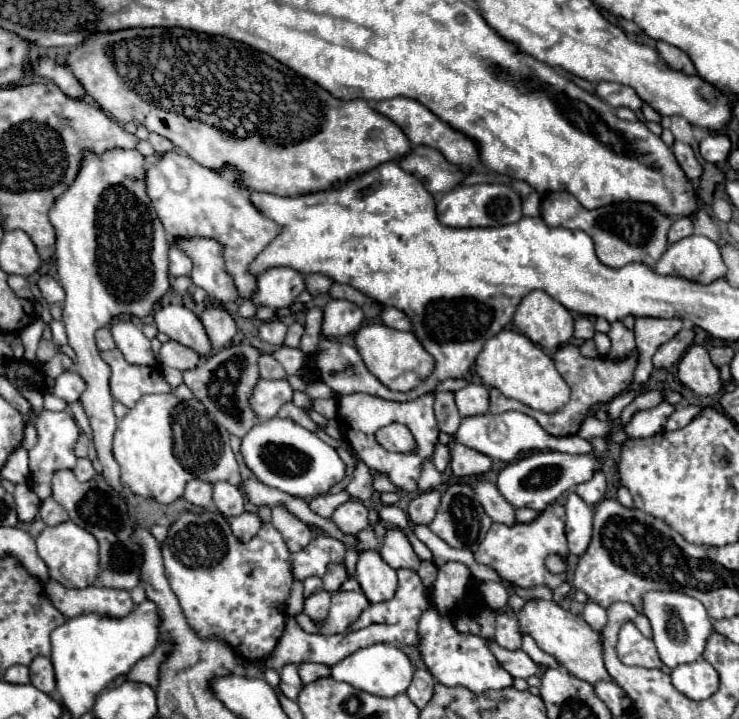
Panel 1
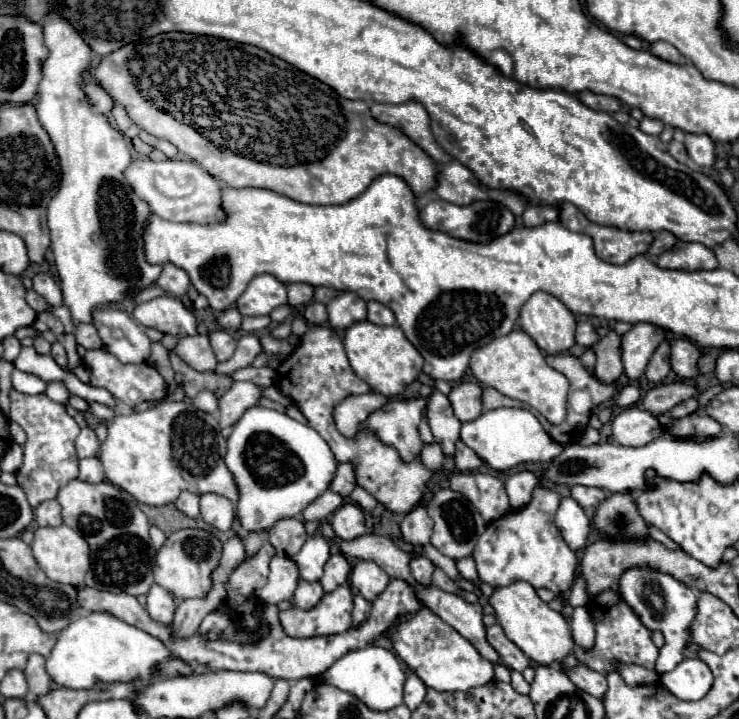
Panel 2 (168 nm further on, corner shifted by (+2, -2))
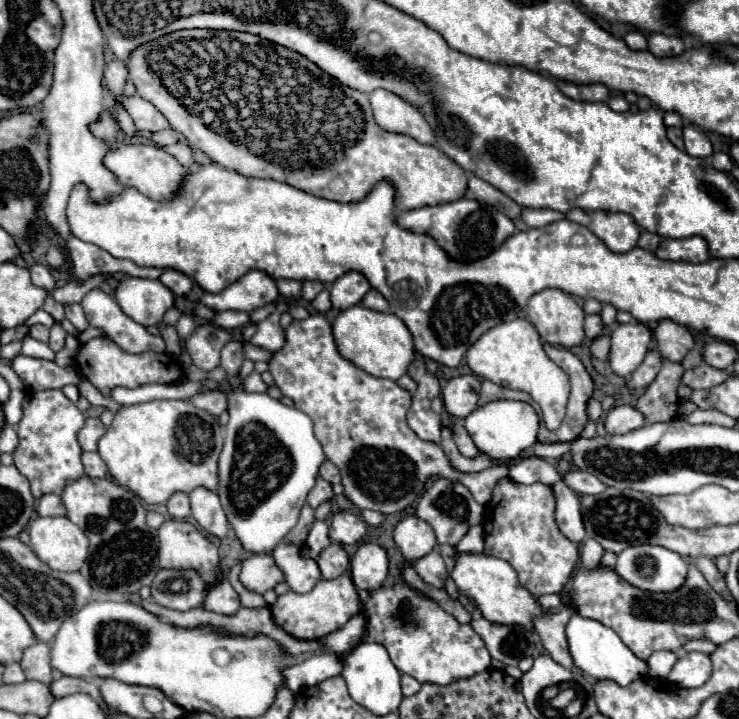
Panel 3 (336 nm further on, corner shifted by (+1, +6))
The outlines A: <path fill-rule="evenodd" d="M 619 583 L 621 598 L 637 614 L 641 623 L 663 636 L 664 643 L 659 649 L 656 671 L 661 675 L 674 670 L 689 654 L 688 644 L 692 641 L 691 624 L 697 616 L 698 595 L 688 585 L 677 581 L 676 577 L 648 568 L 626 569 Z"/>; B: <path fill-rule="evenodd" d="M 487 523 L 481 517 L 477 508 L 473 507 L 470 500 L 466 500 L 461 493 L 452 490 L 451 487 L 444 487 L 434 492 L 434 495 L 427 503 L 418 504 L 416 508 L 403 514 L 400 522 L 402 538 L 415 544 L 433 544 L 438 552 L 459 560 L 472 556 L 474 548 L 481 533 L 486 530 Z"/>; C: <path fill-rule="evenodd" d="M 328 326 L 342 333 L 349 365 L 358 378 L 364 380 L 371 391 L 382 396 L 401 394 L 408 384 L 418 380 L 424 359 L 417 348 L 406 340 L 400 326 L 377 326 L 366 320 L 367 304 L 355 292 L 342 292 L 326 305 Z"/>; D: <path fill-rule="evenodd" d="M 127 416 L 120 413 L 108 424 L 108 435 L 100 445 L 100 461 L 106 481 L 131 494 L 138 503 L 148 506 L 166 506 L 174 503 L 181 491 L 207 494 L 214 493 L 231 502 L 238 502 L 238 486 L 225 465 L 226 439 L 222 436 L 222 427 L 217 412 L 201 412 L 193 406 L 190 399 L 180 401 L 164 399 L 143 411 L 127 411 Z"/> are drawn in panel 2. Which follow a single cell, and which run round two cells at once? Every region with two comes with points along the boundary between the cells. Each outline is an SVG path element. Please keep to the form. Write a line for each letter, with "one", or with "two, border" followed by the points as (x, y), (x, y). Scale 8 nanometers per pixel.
A: one
B: two, border (425, 503), (427, 513), (433, 522), (429, 538), (430, 542)
C: two, border (365, 320), (357, 321), (341, 332)
D: one

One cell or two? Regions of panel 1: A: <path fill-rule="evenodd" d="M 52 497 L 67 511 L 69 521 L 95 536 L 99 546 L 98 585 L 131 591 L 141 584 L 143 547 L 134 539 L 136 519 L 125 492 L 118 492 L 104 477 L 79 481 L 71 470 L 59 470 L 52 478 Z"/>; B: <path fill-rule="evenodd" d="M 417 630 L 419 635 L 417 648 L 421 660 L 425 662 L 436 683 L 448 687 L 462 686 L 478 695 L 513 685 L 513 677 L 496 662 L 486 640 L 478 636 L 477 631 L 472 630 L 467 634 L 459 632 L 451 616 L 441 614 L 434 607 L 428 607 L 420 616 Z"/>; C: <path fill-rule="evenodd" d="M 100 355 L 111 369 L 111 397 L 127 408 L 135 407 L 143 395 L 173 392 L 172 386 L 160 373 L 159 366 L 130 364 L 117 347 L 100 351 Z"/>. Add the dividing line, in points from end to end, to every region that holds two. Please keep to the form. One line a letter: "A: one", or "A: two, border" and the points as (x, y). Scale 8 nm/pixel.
A: one
B: one
C: one

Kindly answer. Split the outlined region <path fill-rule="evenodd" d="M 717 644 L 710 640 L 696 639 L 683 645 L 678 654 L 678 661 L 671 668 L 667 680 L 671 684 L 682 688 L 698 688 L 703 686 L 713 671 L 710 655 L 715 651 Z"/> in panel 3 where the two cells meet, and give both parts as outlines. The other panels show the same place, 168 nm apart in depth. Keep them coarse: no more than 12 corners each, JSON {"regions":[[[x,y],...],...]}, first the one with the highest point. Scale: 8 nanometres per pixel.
{"regions":[[[705,639],[691,640],[682,652],[695,651],[712,655],[717,644]],[[685,651],[667,680],[698,688],[710,679],[710,655]]]}

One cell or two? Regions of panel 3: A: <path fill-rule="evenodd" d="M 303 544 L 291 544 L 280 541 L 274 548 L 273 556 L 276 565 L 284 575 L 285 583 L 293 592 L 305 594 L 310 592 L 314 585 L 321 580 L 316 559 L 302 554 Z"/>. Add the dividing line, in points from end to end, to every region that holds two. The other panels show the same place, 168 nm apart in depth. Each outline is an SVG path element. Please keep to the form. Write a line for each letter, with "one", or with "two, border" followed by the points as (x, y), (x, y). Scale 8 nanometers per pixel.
A: one

